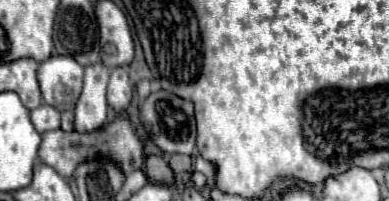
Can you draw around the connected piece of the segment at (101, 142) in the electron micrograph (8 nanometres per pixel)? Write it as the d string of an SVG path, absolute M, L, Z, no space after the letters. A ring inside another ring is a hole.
M116 118L114 122L110 122L108 126L92 132L92 134L80 134L80 132L62 132L62 130L52 130L52 132L44 132L42 134L42 144L38 148L38 158L52 166L62 178L70 178L74 168L78 166L78 162L82 162L84 158L98 158L102 154L102 158L112 158L120 164L120 168L124 170L124 174L134 172L136 168L144 166L144 150L142 150L142 140L138 138L134 126L130 120L124 118Z

